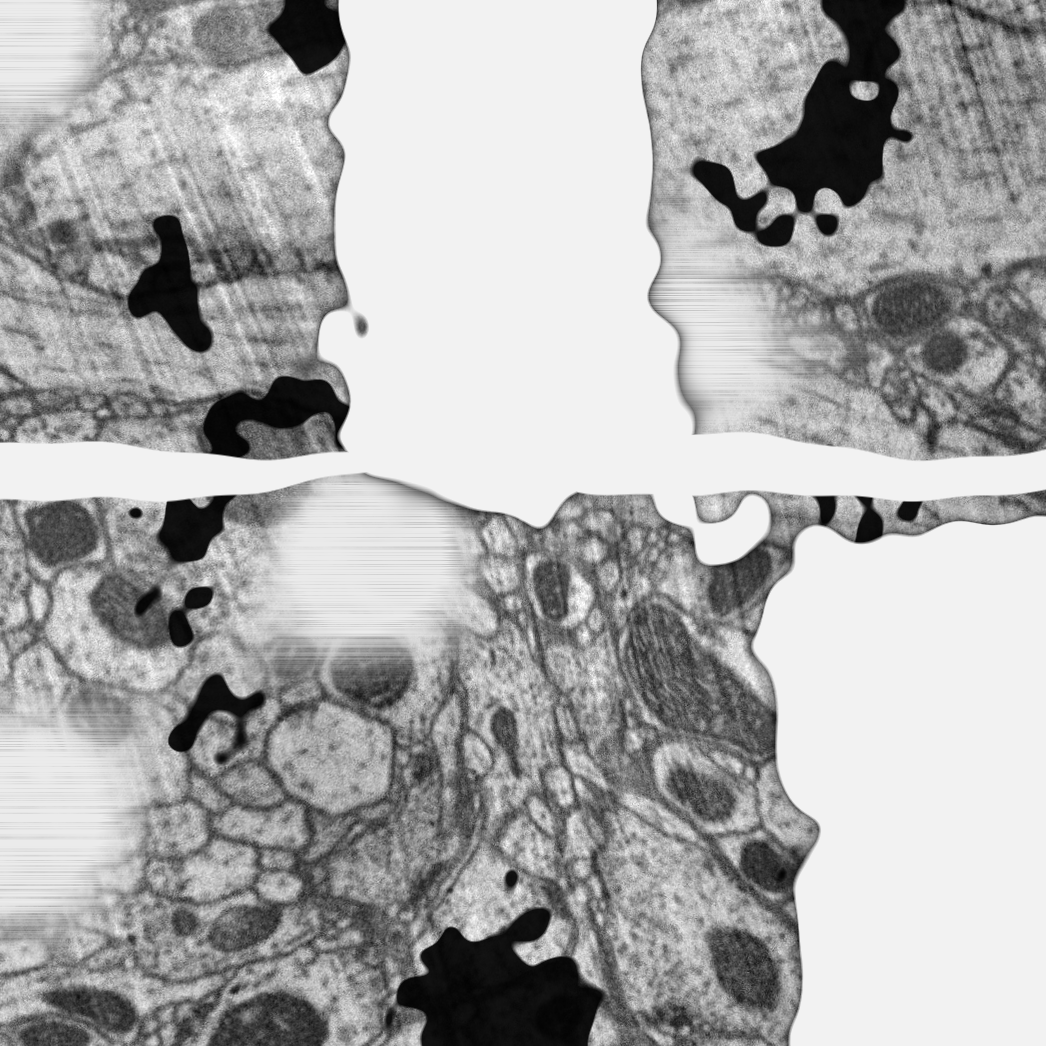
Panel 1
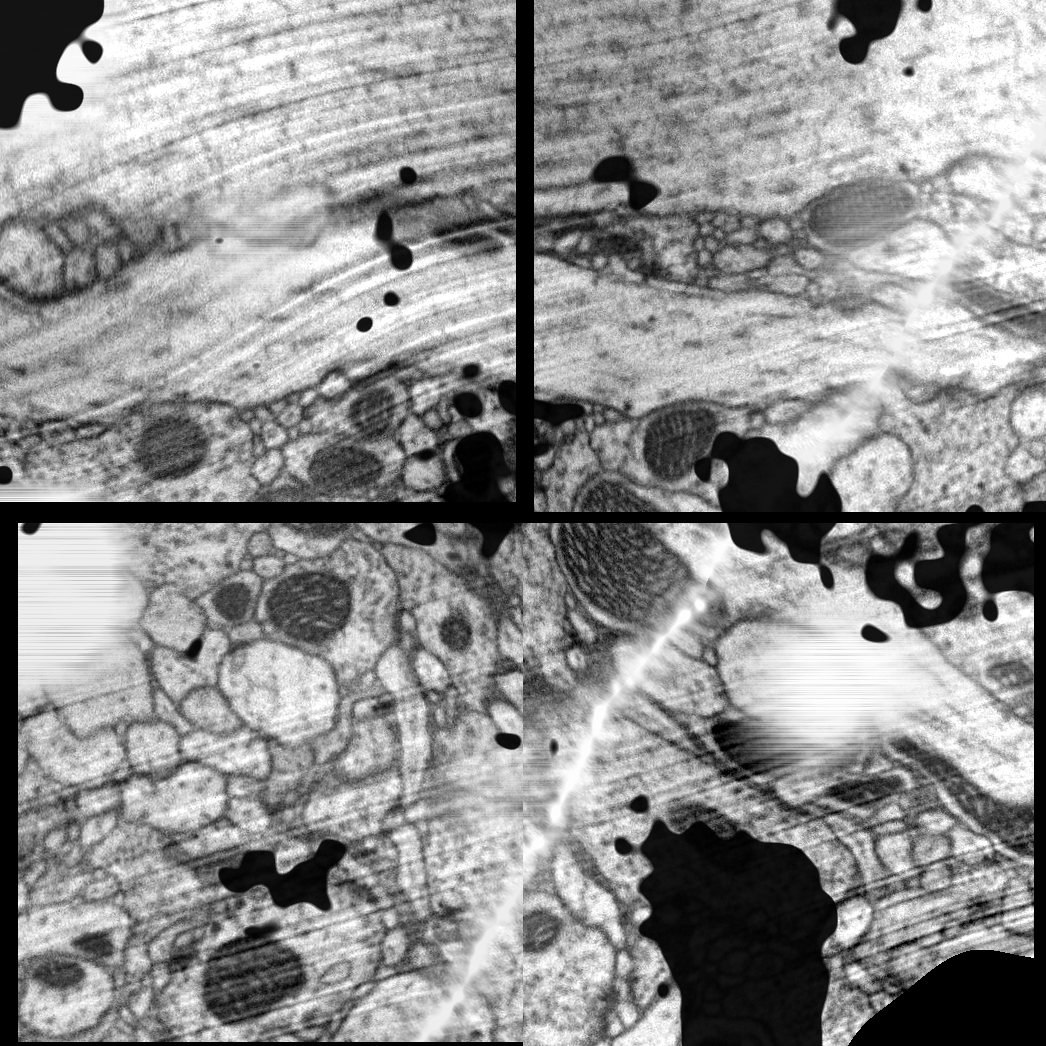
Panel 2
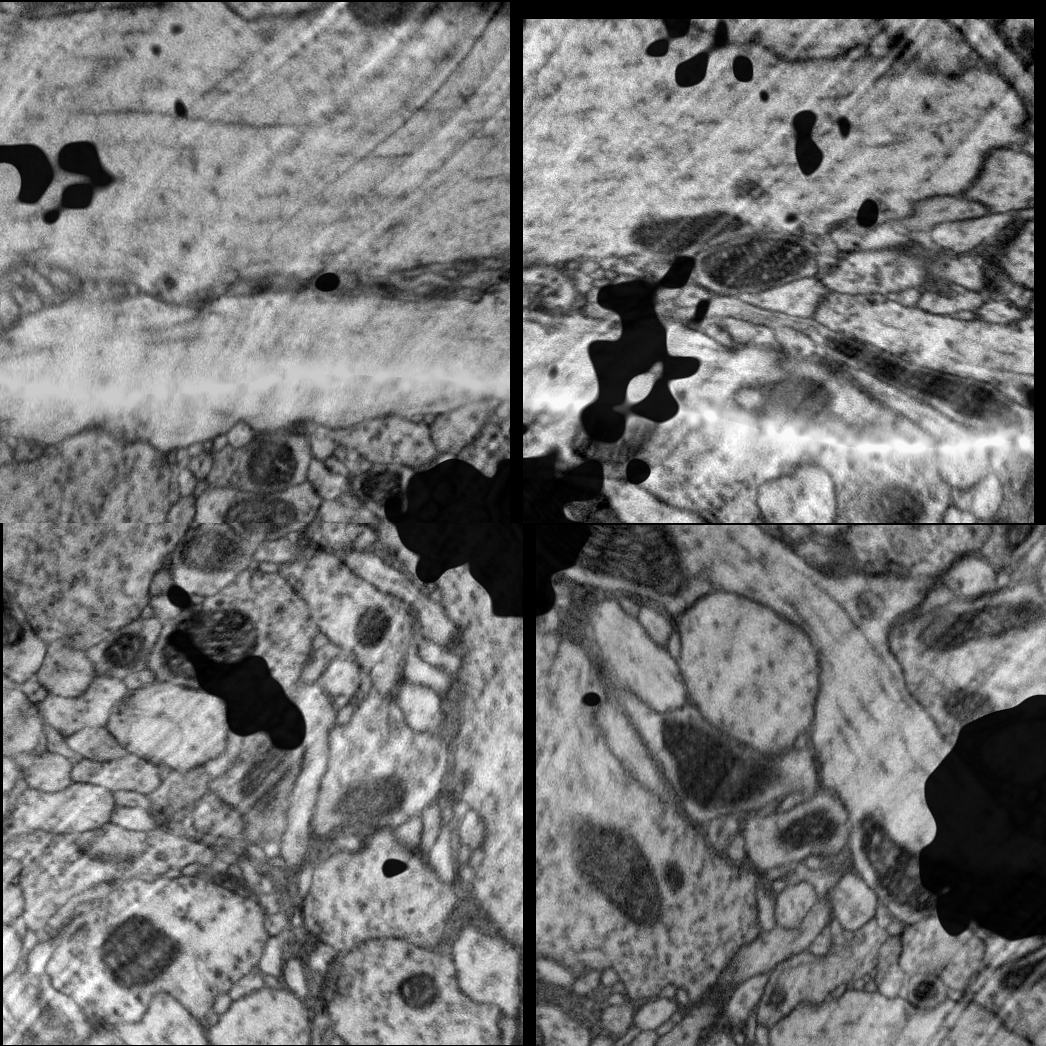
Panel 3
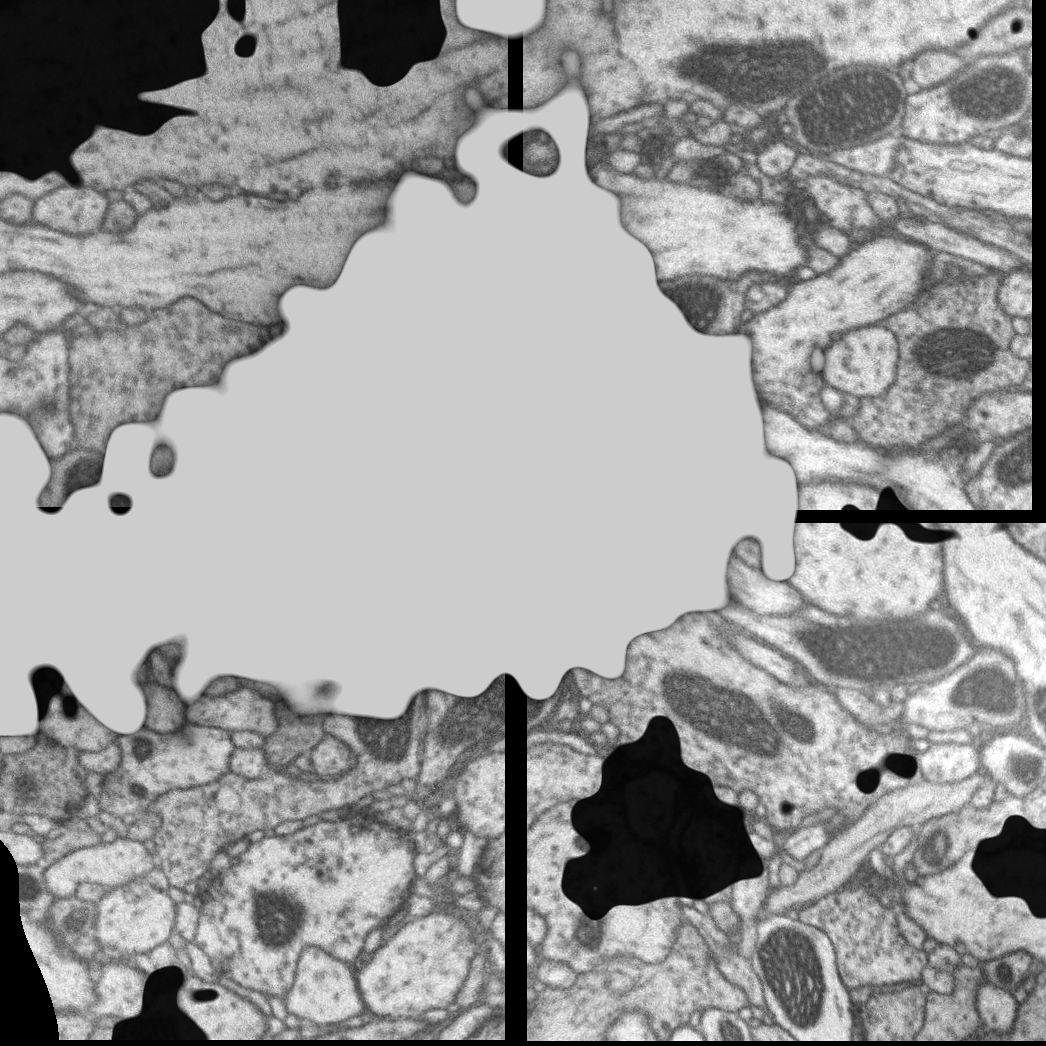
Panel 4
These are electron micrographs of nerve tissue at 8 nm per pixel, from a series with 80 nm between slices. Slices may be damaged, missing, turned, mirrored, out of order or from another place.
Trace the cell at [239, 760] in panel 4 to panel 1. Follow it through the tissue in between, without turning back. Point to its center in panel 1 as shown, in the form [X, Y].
[284, 888]

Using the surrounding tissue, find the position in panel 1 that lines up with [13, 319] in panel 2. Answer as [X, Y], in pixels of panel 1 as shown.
[94, 315]

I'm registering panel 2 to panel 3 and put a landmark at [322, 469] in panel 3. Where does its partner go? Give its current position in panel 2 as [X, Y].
[418, 426]

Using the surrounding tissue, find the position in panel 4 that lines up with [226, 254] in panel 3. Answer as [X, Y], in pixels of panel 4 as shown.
[310, 149]

